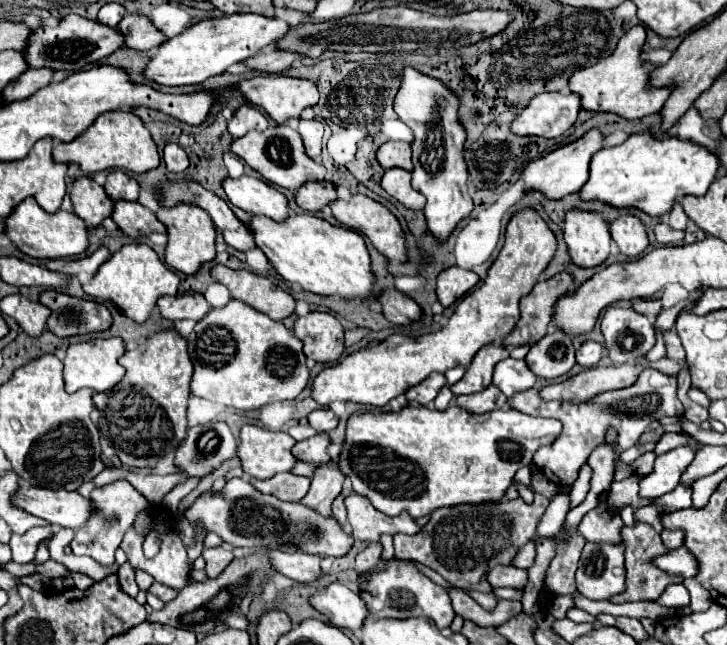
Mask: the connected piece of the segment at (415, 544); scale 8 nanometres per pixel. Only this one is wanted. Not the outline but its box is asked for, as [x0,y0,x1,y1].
[394,495,548,593]

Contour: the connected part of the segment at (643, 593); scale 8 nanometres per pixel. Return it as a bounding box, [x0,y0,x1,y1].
[610,523,682,603]

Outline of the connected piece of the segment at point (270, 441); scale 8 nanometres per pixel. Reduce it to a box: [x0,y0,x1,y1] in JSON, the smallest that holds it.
[238,425,298,479]

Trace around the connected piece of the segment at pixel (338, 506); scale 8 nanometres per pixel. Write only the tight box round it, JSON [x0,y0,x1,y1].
[332,495,350,529]

